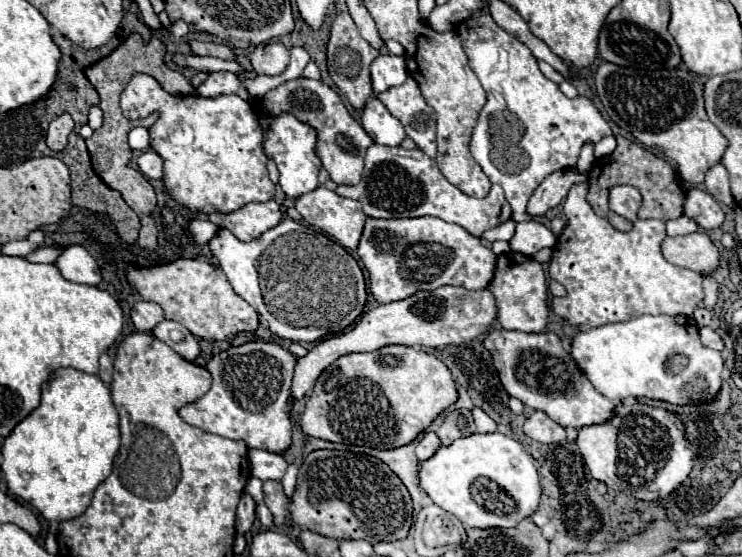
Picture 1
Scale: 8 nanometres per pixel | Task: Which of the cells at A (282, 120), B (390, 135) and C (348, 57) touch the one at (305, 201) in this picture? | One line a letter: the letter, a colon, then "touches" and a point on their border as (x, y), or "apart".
A: touches (306, 192)
B: apart
C: apart

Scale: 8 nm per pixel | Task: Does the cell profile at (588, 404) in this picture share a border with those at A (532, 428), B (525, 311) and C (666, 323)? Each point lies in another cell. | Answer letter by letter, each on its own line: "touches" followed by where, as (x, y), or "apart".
A: touches (552, 418)
B: touches (523, 330)
C: touches (588, 378)

